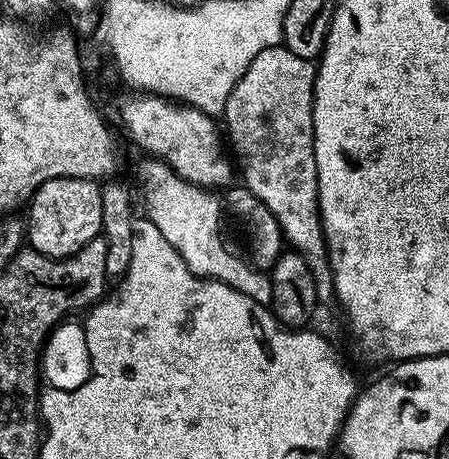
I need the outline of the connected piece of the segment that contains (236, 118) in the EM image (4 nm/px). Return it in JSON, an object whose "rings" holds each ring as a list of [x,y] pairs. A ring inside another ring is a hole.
{"rings":[[[284,46],[268,48],[263,54],[255,54],[255,62],[247,66],[243,78],[231,90],[227,98],[227,106],[223,113],[223,128],[229,131],[227,144],[233,147],[237,155],[236,167],[241,167],[244,187],[275,218],[284,243],[292,251],[307,262],[307,270],[311,270],[311,278],[315,278],[315,294],[318,305],[333,304],[333,271],[329,262],[329,251],[325,242],[325,235],[321,229],[321,215],[319,214],[319,182],[315,170],[315,146],[313,145],[313,83],[317,77],[314,61],[299,58],[299,54],[291,54]]]}

